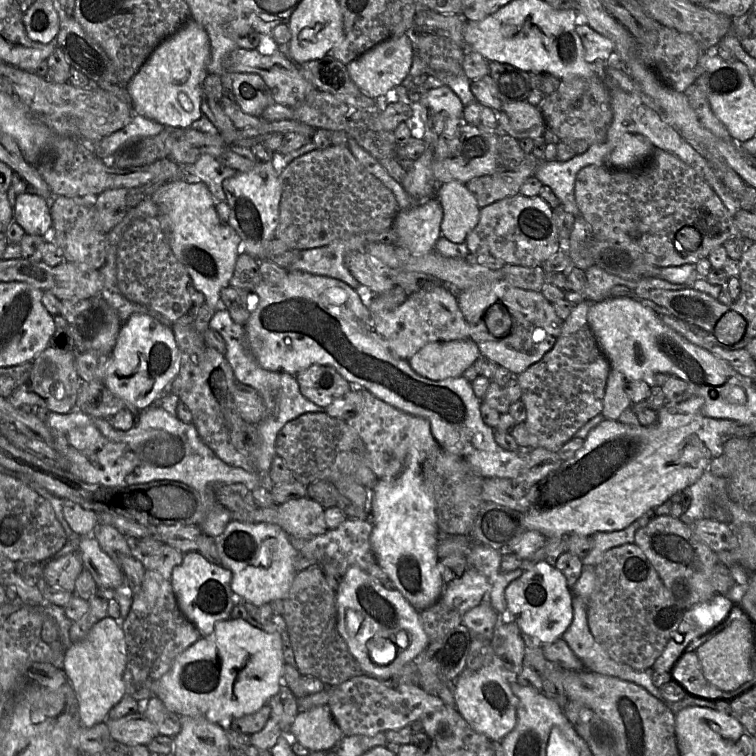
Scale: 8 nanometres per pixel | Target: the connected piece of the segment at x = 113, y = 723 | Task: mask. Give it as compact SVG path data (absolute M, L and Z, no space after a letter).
M141 712L117 720L106 719L104 723L111 738L126 745L147 745L159 735L155 725Z

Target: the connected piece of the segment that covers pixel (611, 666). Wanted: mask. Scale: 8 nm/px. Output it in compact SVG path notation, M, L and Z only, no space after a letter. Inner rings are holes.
M576 594L572 596L573 620L562 635L587 671L635 683L651 695L663 700L660 689L652 682L653 669L637 671L612 659L606 649L592 636L587 622L586 603Z

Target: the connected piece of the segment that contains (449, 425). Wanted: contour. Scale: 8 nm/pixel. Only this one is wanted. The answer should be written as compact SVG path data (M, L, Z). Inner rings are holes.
M289 270L280 283L271 285L262 280L252 292L258 296L258 304L244 329L250 351L262 368L295 376L311 365L331 366L354 387L366 389L407 414L427 419L439 446L449 453L462 457L483 478L512 479L526 465L527 450L507 451L496 443L494 429L485 424L481 417L482 401L475 395L471 382L462 375L439 381L423 377L411 368L408 360L397 357L384 344L371 330L371 311L361 291L356 291L334 278Z

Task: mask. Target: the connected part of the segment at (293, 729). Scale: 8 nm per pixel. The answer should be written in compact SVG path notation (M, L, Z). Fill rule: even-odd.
M327 705L299 712L290 727L288 736L310 752L332 751L344 737Z

